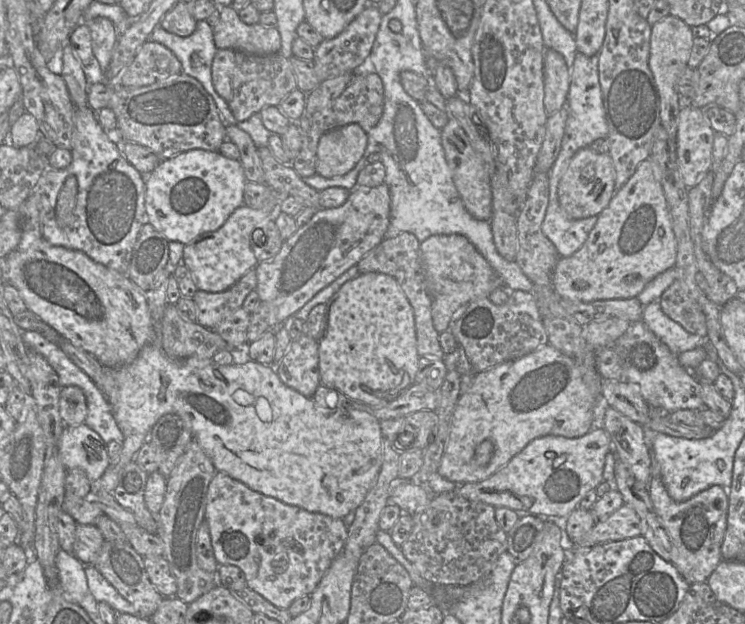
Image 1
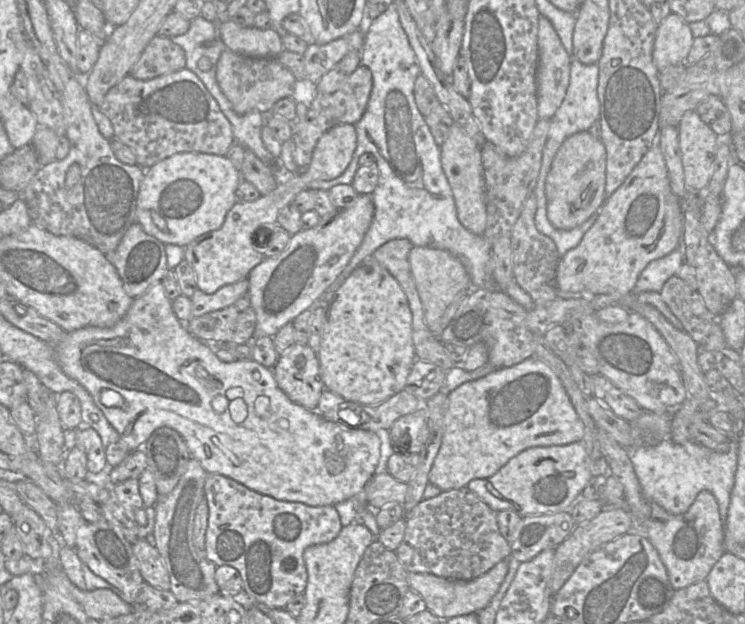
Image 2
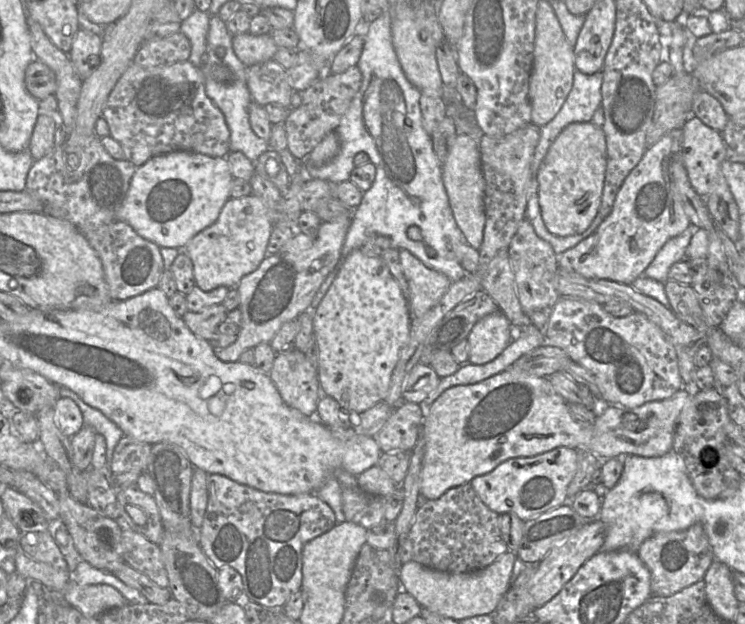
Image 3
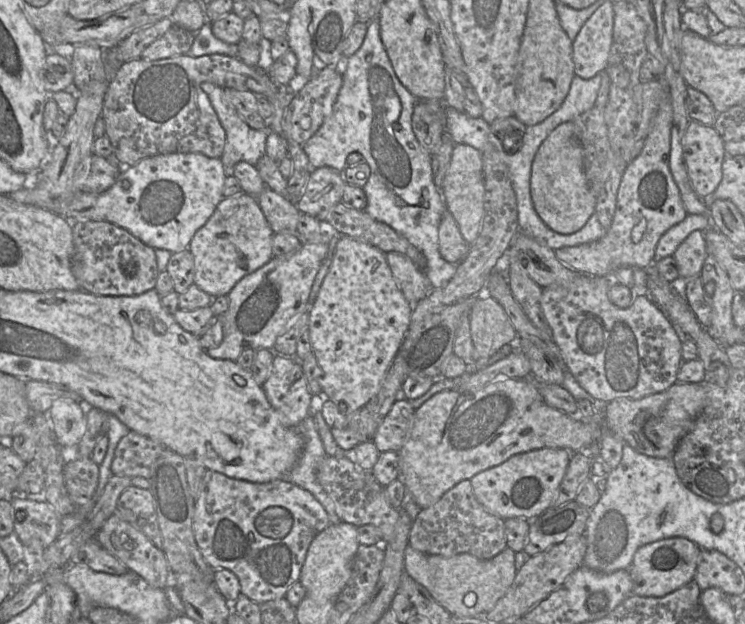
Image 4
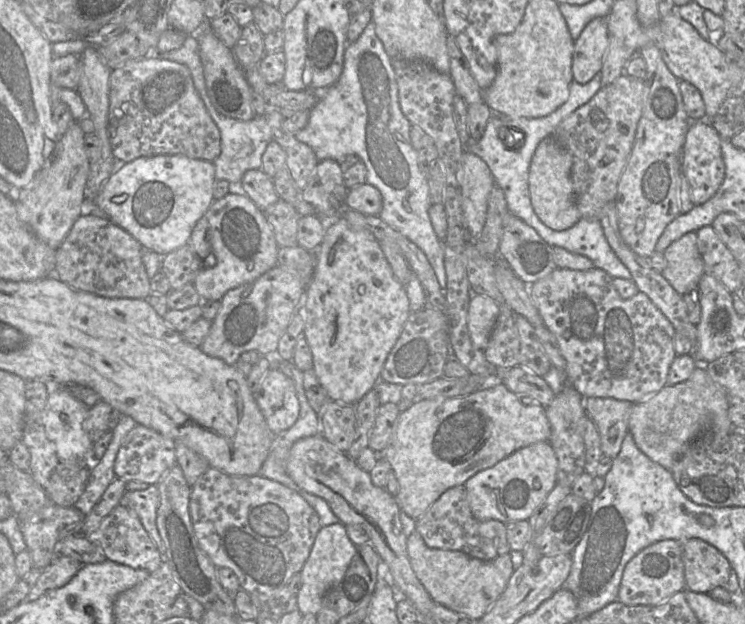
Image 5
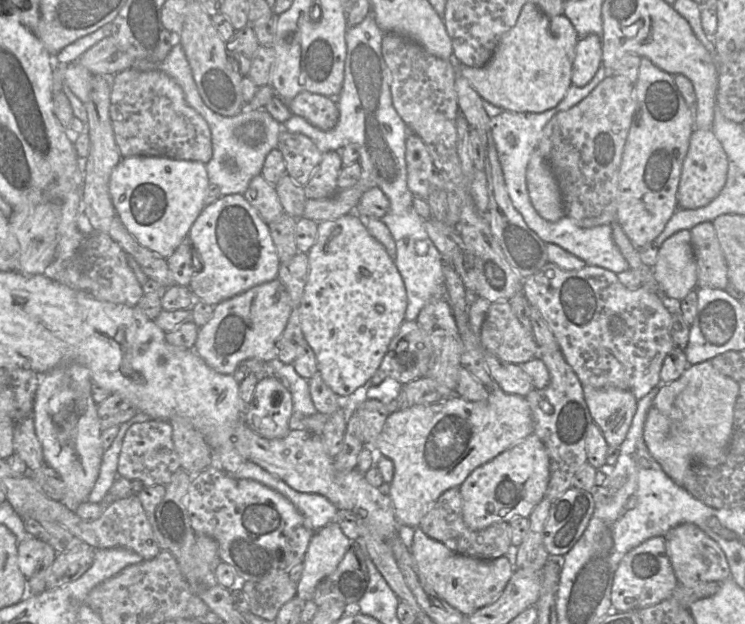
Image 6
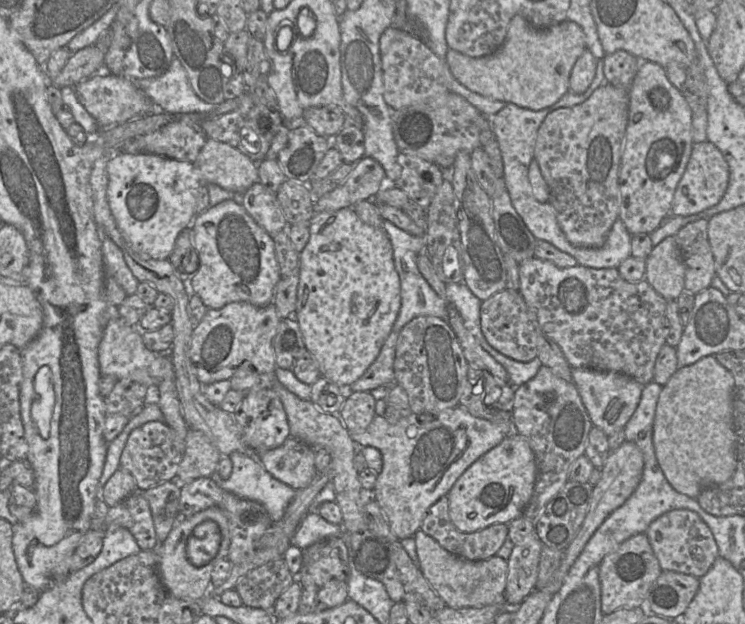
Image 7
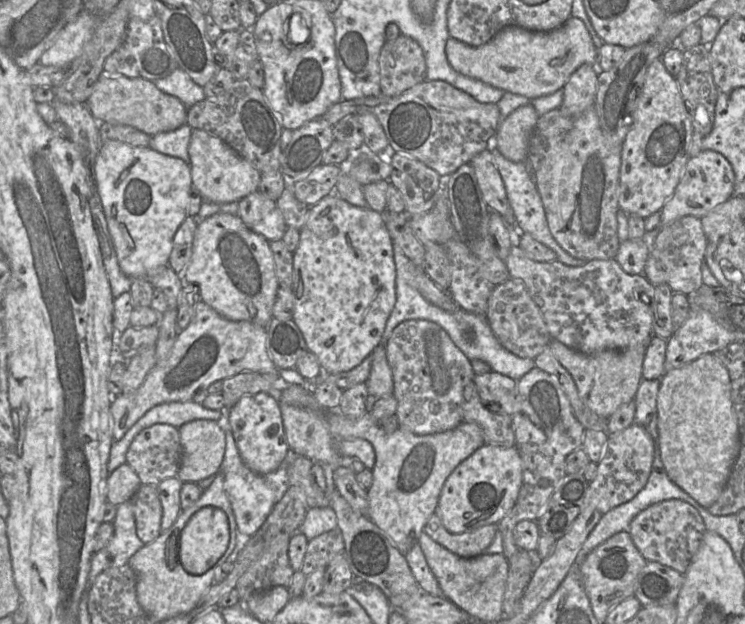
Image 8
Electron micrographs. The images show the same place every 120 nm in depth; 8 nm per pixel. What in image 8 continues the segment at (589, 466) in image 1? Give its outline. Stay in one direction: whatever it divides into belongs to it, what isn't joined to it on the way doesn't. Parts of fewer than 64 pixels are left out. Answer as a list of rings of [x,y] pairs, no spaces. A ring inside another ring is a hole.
[[[484,444],[461,461],[446,478],[435,512],[451,533],[498,522],[514,505],[522,483],[522,461],[515,446]]]

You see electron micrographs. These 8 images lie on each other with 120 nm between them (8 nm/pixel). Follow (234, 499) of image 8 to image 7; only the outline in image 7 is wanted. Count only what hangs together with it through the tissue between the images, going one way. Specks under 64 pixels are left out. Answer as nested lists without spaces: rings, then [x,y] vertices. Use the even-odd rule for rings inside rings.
[[[233,452],[228,457],[232,462],[233,467],[230,477],[227,480],[223,480],[219,477],[217,472],[215,472],[211,478],[222,489],[233,493],[238,497],[260,503],[267,511],[273,523],[281,520],[287,506],[295,496],[296,491],[269,474],[258,461],[256,455]]]

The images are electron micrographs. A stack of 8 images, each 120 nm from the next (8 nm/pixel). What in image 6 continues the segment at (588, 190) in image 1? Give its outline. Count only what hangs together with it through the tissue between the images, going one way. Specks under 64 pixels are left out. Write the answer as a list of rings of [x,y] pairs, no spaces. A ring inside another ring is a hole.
[[[536,148],[528,162],[526,183],[530,201],[537,213],[549,222],[565,216],[561,191],[548,161]]]

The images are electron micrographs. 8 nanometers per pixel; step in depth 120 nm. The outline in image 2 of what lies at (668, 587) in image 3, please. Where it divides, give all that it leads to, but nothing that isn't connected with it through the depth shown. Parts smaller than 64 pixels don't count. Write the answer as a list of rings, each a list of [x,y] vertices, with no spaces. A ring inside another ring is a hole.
[[[708,490],[700,491],[690,508],[678,515],[667,512],[654,502],[650,507],[651,515],[644,522],[644,535],[666,567],[672,588],[679,590],[705,580],[725,552],[723,522],[714,495]]]

